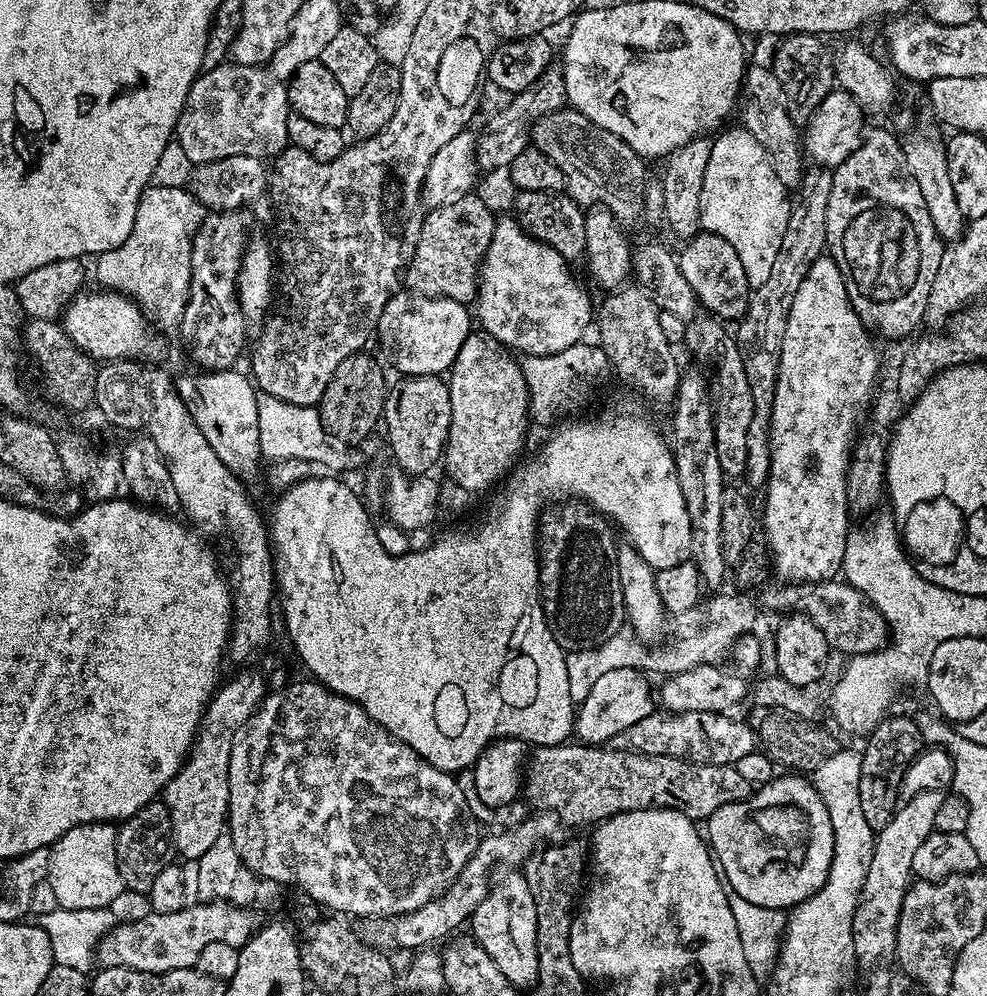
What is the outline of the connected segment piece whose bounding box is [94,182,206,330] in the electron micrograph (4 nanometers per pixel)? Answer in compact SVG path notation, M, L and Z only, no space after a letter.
M156 182L145 188L138 202L138 214L134 214L134 230L130 230L130 238L126 238L122 246L109 252L102 252L95 257L96 276L100 279L99 287L132 297L157 329L179 329L190 290L192 239L196 231L200 229L205 215L206 210L202 202L198 202L187 187L175 188L172 184Z

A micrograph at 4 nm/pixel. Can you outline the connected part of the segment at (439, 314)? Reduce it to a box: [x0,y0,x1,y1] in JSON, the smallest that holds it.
[376,290,472,376]

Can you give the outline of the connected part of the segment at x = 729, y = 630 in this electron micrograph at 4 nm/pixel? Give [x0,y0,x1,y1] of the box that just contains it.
[564,594,777,704]

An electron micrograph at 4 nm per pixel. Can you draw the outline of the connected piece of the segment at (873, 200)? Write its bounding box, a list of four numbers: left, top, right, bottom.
[826,132,946,340]

